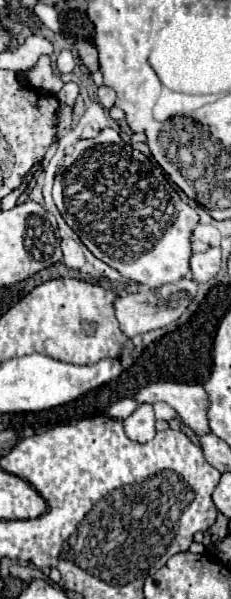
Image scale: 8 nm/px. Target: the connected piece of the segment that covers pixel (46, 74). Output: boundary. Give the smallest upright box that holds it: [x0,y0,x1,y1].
[28,56,62,94]

